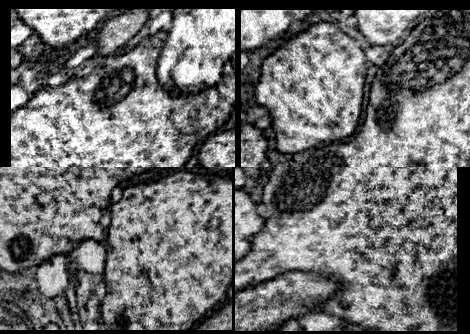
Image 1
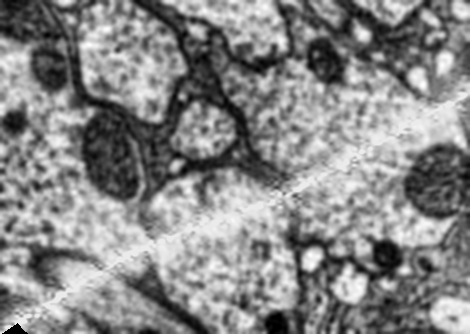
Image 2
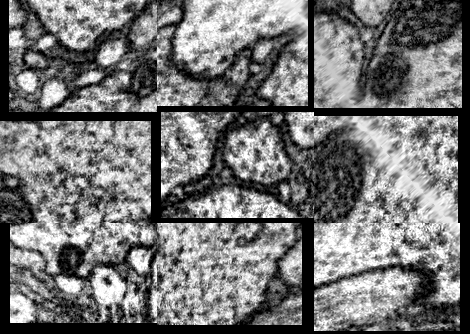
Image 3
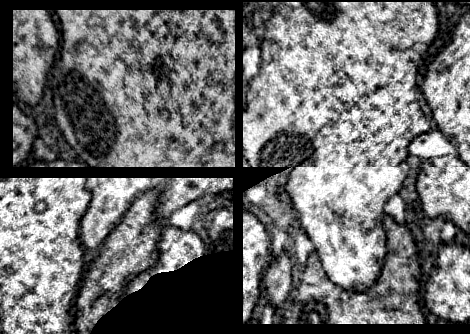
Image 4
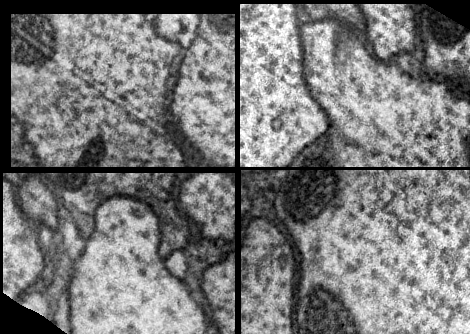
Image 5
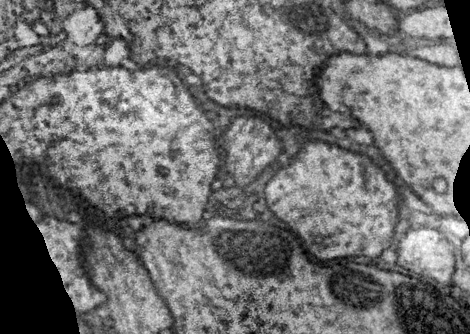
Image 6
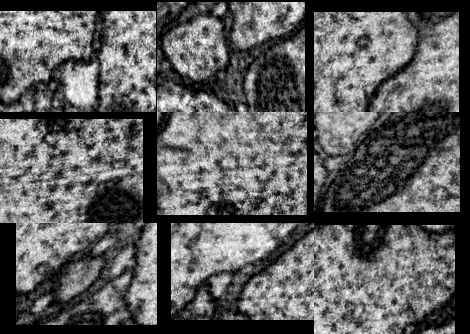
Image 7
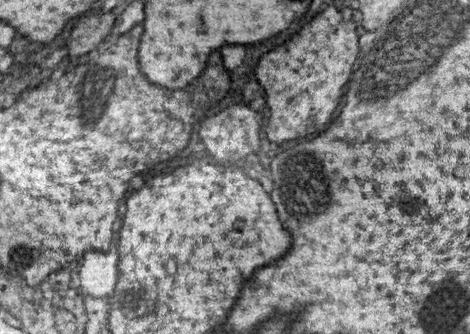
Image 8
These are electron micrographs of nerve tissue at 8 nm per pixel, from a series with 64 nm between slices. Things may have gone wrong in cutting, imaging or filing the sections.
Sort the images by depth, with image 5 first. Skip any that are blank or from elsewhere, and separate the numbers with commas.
5, 8, 7, 4, 1, 2, 3, 6

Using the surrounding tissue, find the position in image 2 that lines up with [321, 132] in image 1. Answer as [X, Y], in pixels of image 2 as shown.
[121, 96]

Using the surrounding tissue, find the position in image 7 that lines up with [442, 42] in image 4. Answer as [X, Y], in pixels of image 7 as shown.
[440, 322]

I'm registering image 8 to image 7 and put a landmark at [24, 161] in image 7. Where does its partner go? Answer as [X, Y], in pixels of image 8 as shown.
[374, 240]

